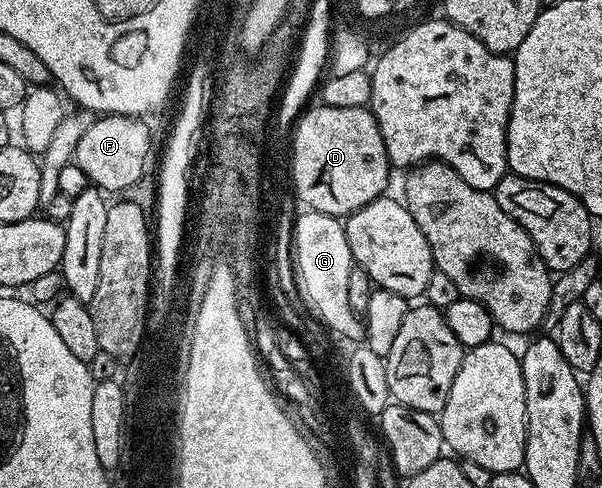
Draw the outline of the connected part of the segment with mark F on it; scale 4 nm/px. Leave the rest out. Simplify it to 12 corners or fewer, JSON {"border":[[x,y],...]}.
{"border":[[102,115],[73,162],[103,192],[148,171],[149,131],[133,115]]}

